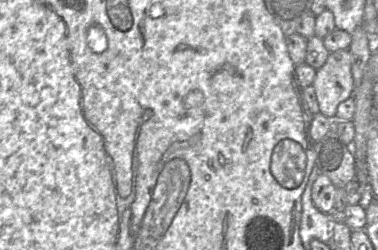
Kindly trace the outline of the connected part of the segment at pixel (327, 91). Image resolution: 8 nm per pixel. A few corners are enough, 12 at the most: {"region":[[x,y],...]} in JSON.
{"region":[[349,49],[329,53],[312,86],[320,113],[336,119],[354,94]]}

